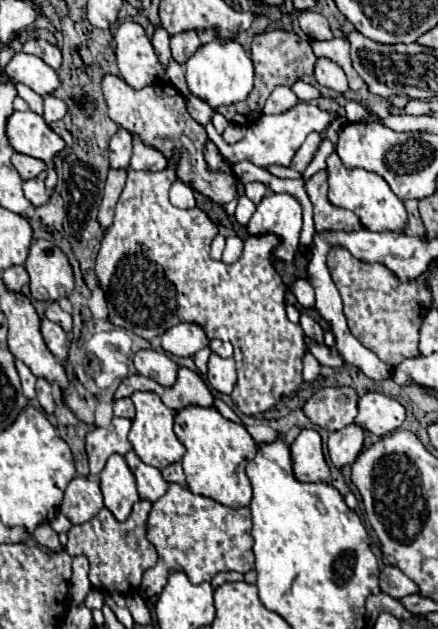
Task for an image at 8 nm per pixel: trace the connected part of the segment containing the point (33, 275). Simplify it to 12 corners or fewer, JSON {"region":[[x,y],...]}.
{"region":[[48,240],[30,246],[24,268],[36,300],[68,296],[68,258]]}

